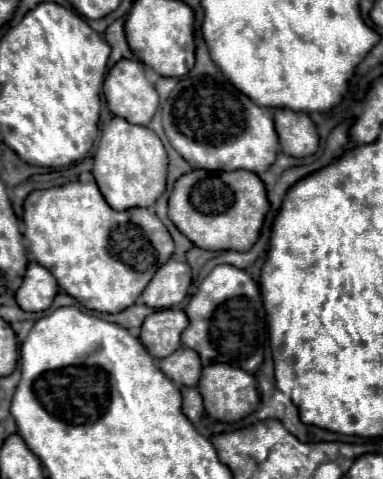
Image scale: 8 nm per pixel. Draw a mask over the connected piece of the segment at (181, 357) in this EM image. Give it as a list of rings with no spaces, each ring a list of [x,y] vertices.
[[[177,348],[171,356],[159,360],[159,368],[181,386],[197,386],[201,376],[201,360],[195,350]]]

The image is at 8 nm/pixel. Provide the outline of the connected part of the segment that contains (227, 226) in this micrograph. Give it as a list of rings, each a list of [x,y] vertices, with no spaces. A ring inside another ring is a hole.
[[[191,170],[183,174],[169,196],[169,218],[173,224],[203,250],[249,250],[261,232],[271,204],[261,178],[249,170],[209,172]]]

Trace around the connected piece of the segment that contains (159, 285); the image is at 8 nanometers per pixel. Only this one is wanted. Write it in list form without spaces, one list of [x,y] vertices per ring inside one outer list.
[[[169,260],[165,262],[165,266],[161,266],[161,270],[157,270],[149,286],[143,290],[141,300],[145,302],[145,306],[153,310],[173,308],[187,296],[189,286],[191,286],[189,264]]]

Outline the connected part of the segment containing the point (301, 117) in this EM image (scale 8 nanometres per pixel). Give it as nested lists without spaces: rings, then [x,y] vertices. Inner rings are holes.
[[[289,108],[275,110],[275,130],[285,154],[305,158],[317,152],[319,134],[317,126],[305,112],[293,112]]]

